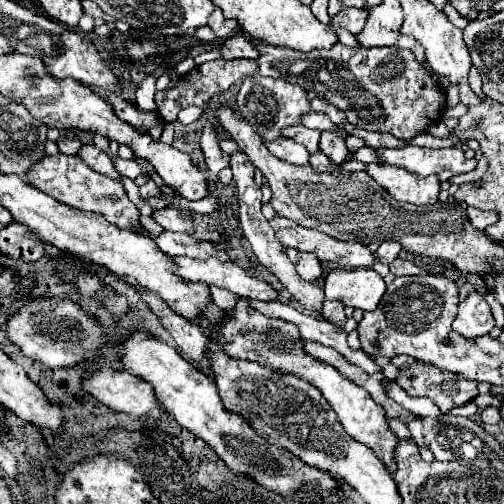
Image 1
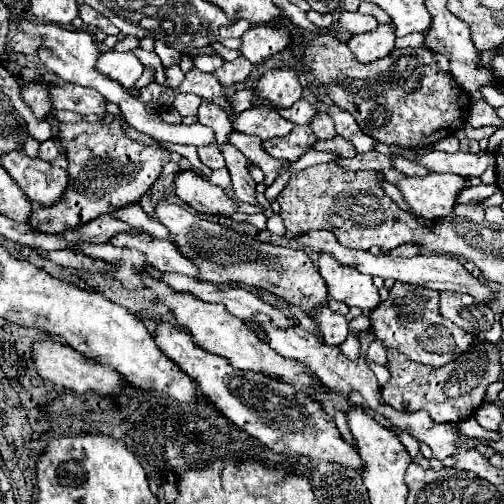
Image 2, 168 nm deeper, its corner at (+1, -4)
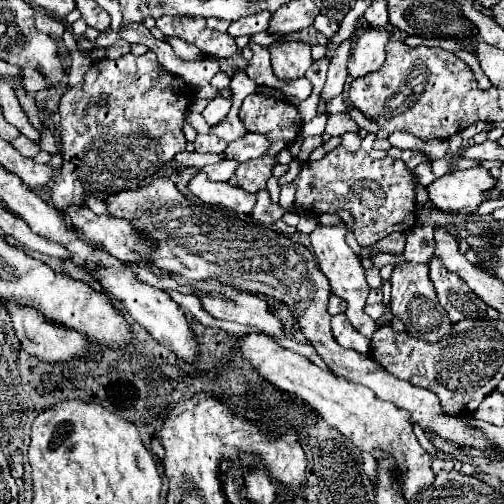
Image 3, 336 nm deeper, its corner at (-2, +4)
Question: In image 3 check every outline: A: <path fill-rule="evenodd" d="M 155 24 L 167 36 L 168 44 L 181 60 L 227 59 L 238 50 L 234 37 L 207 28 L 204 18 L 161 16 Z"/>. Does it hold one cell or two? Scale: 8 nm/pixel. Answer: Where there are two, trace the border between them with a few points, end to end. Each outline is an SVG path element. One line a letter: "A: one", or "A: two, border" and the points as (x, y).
A: two, border (167, 37), (184, 39), (192, 43), (205, 56)

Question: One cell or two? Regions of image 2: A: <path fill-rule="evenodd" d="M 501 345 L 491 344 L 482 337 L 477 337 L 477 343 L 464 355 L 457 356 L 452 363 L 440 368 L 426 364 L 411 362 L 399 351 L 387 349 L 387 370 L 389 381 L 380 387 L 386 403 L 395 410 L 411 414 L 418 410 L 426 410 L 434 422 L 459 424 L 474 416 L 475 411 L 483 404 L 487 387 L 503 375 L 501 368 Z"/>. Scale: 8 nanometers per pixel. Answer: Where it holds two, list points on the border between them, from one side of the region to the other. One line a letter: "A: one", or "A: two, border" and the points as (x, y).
A: one

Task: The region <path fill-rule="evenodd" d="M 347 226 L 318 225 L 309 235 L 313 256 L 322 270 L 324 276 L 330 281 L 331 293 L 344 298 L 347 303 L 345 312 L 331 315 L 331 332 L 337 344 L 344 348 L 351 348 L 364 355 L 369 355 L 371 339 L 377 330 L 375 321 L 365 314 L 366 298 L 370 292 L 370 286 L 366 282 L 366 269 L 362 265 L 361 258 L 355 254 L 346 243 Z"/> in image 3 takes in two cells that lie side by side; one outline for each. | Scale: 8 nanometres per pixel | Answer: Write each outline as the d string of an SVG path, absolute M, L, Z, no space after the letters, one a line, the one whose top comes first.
M318 225L309 237L312 243L313 256L315 256L318 267L330 281L331 293L346 300L347 307L345 313L350 323L352 323L352 327L356 328L362 336L371 340L372 335L377 330L377 326L375 321L365 314L364 310L367 305L366 298L368 298L368 292L370 292L370 286L366 282L366 269L364 269L359 255L355 254L346 243L346 235L347 226L345 225Z
M345 312L341 314L331 315L331 332L337 344L344 348L351 348L364 355L369 355L371 348L371 340L365 338L352 327L352 323L348 320Z

